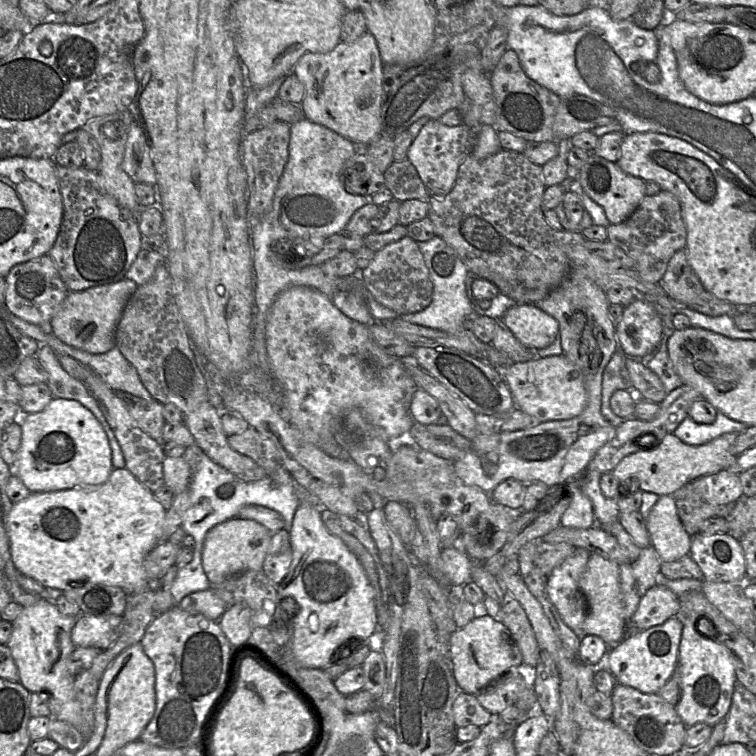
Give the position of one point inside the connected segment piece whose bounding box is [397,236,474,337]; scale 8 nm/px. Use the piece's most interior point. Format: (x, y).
(450, 304)

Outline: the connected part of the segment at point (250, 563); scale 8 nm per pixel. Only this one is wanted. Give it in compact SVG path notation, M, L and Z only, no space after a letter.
M239 517L214 526L206 535L202 550L203 569L211 583L221 584L245 571L263 569L272 533L262 524Z

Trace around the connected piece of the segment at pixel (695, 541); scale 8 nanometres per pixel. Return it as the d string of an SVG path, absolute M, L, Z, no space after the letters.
M728 533L713 535L696 534L692 537L690 556L700 567L704 579L711 582L746 582L746 562L739 540Z

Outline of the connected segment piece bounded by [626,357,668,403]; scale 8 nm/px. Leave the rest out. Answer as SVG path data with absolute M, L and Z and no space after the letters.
M631 357L626 359L626 367L632 382L632 391L638 398L647 399L655 403L662 402L668 392L660 378L641 362Z

